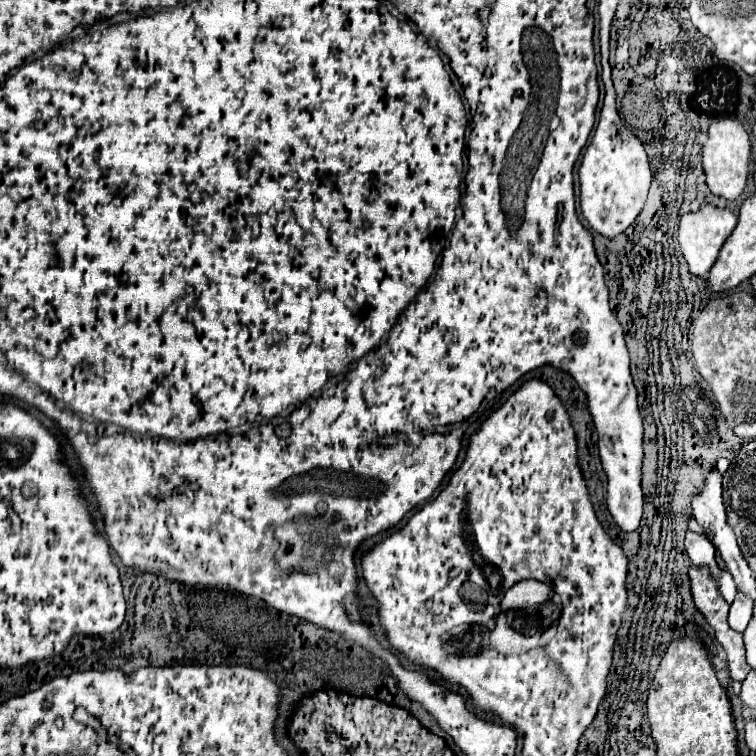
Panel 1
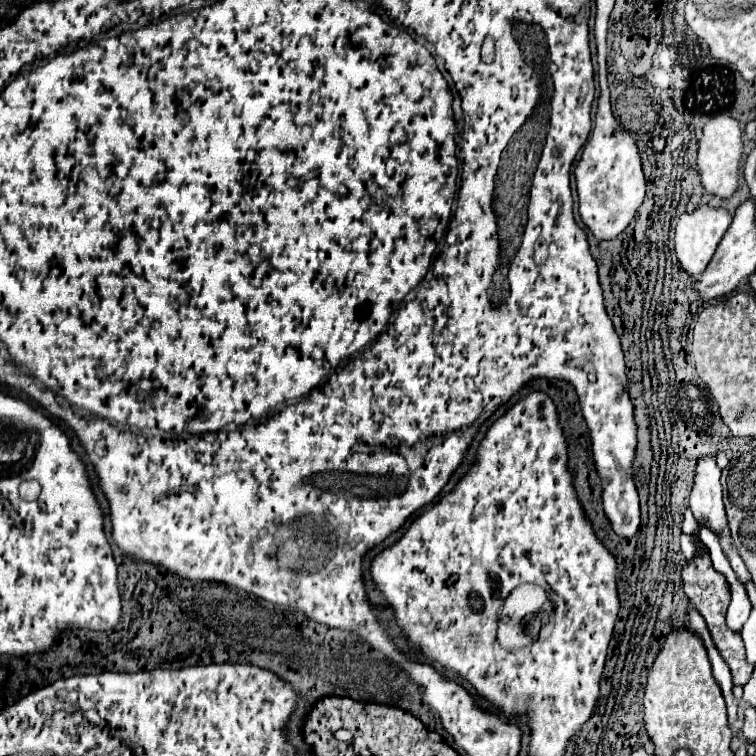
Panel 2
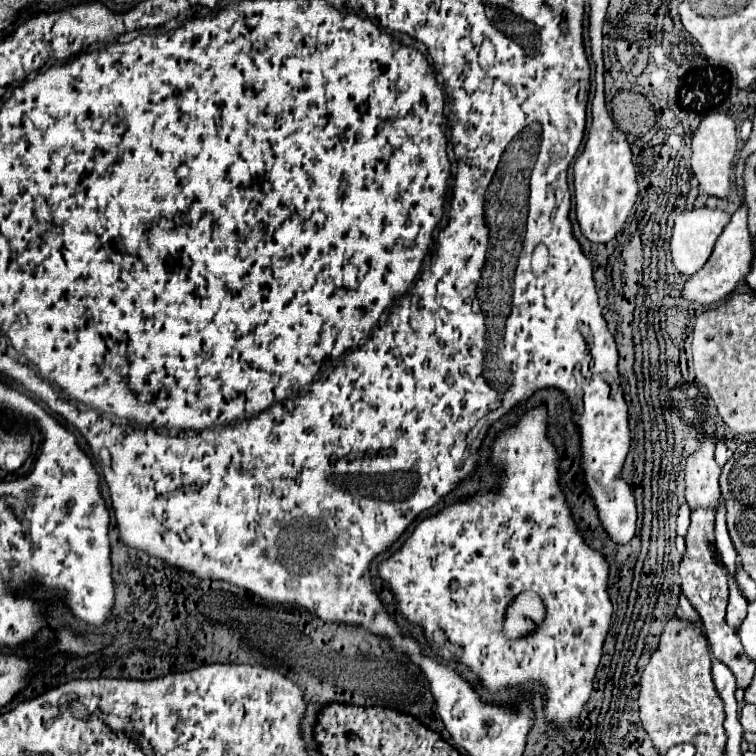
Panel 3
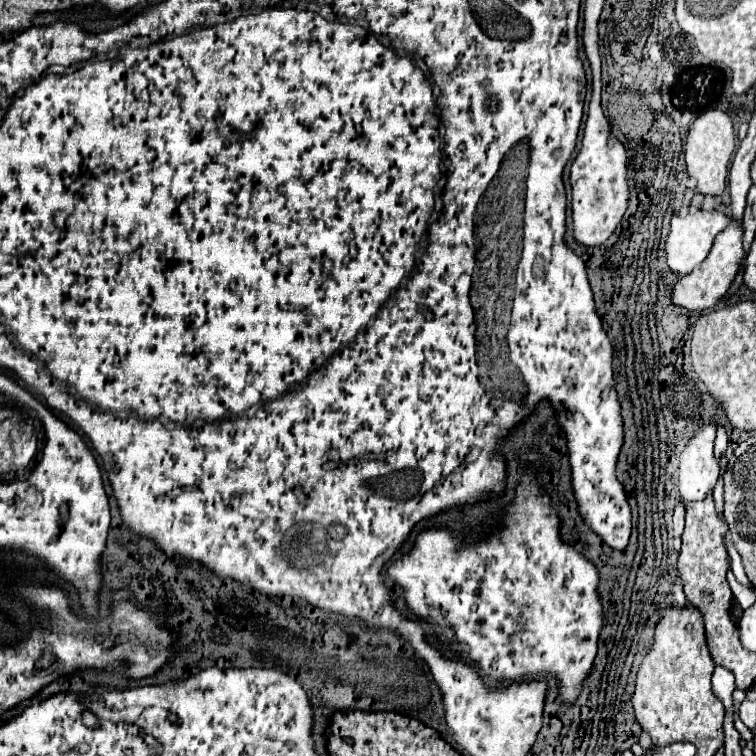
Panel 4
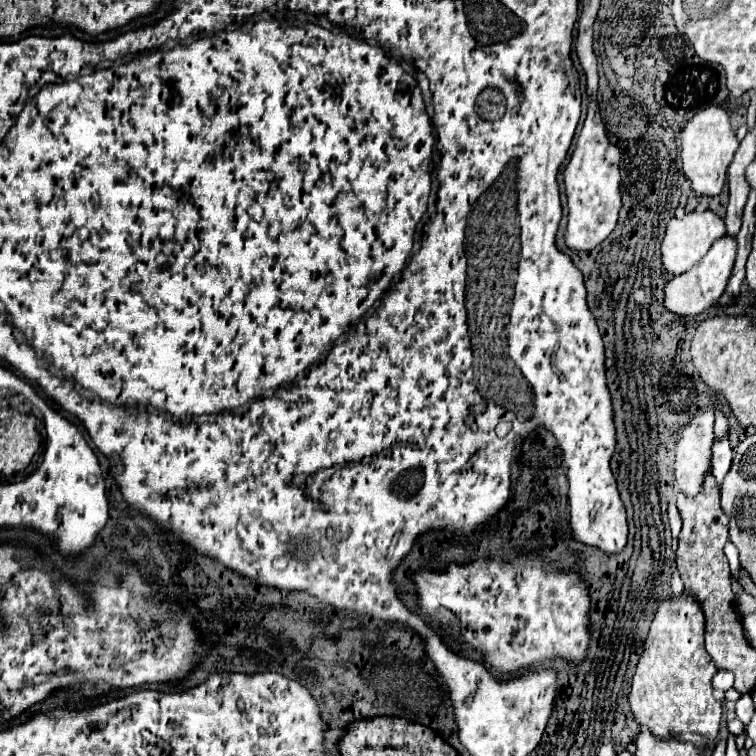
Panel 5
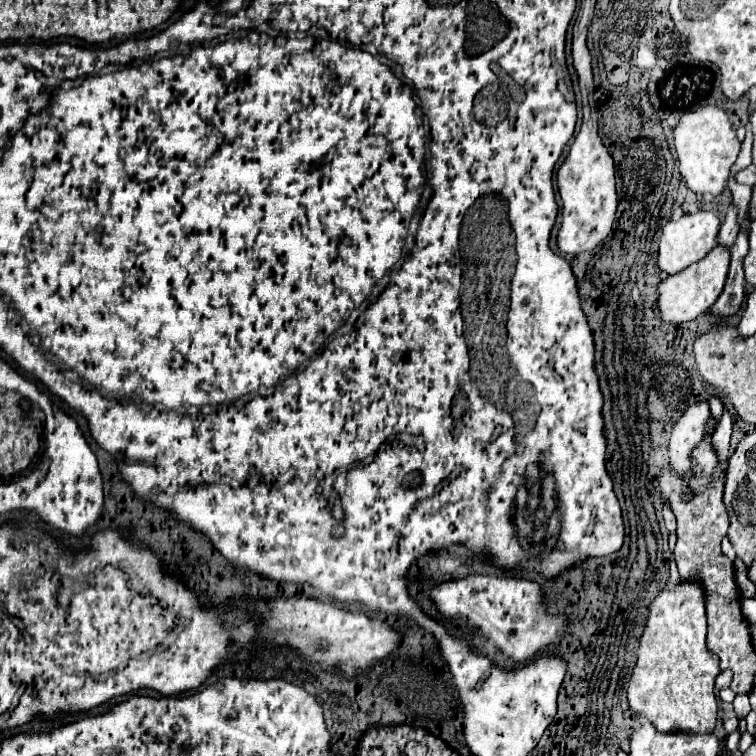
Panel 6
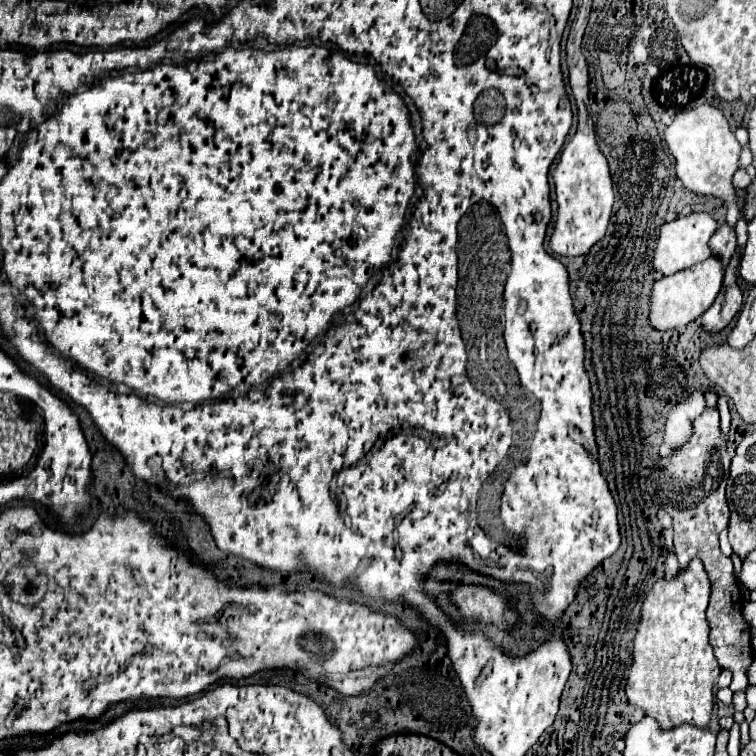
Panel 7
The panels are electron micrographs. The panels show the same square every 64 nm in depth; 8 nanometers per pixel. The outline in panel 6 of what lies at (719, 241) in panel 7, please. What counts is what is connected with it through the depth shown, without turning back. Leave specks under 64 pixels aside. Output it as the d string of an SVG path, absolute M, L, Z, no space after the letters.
M732 202L730 208L728 208L728 214L726 214L724 222L722 222L722 228L720 228L720 244L732 246L734 240L736 240L736 236L738 236L738 232L740 232L740 224L738 224L738 208L736 208L734 202Z

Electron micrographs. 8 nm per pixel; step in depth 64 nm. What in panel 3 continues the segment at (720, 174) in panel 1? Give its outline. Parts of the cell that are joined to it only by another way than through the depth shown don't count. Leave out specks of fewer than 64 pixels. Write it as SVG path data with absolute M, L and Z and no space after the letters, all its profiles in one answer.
M710 112L692 134L692 172L700 182L700 188L718 198L726 198L732 188L734 158L738 154L738 132L734 120L724 112Z

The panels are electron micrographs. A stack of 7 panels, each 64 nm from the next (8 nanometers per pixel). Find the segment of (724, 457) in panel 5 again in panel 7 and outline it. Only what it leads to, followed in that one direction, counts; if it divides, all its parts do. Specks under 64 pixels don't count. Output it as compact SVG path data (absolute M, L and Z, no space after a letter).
M720 394L718 398L718 412L720 412L720 428L722 428L722 436L726 438L728 432L730 432L730 410L728 410L728 398L724 394Z

